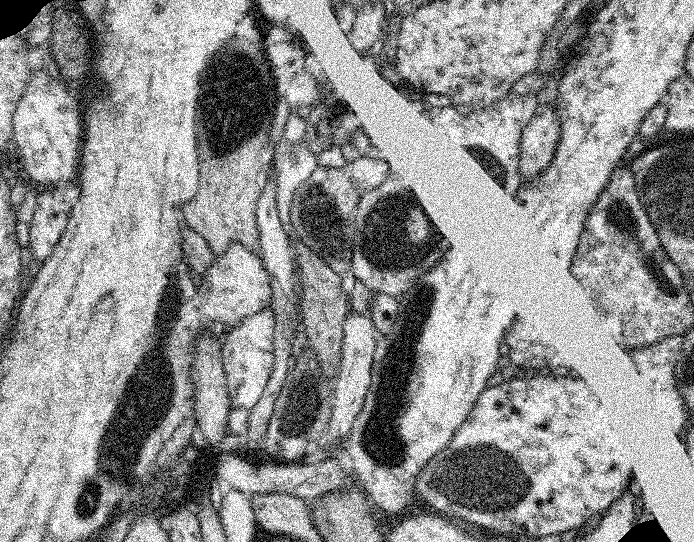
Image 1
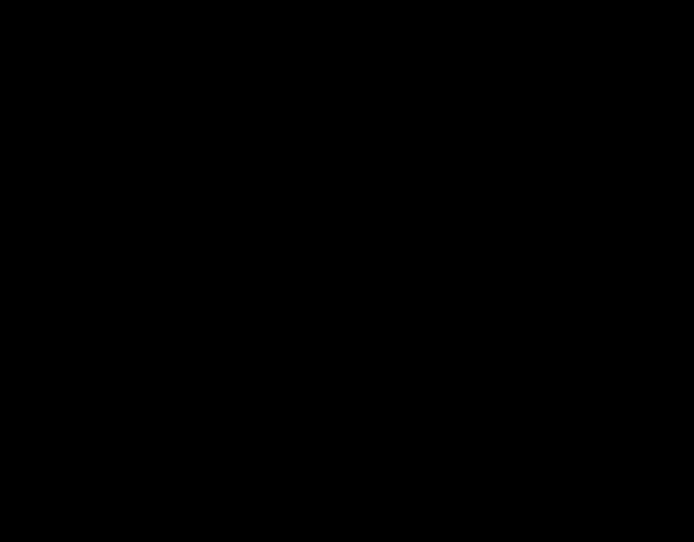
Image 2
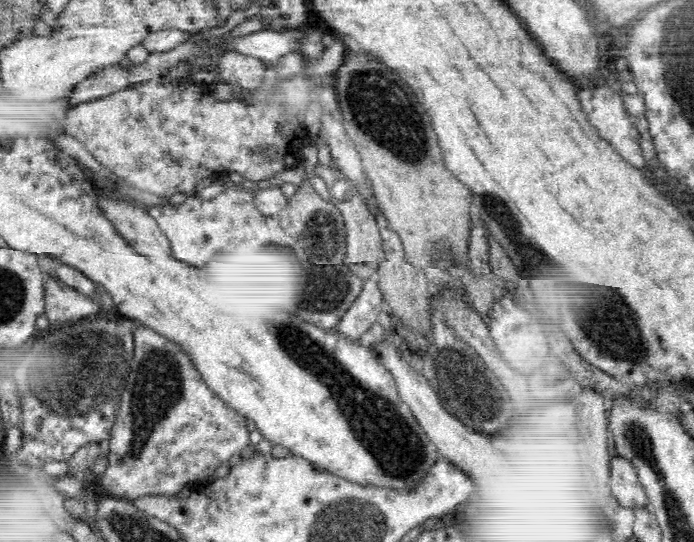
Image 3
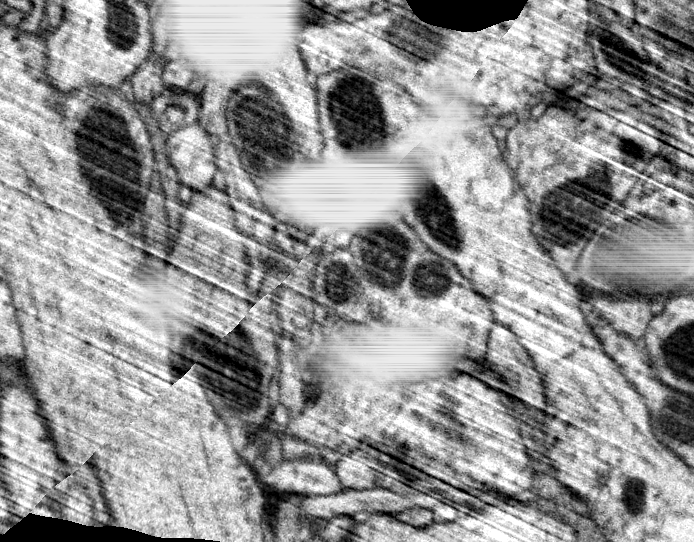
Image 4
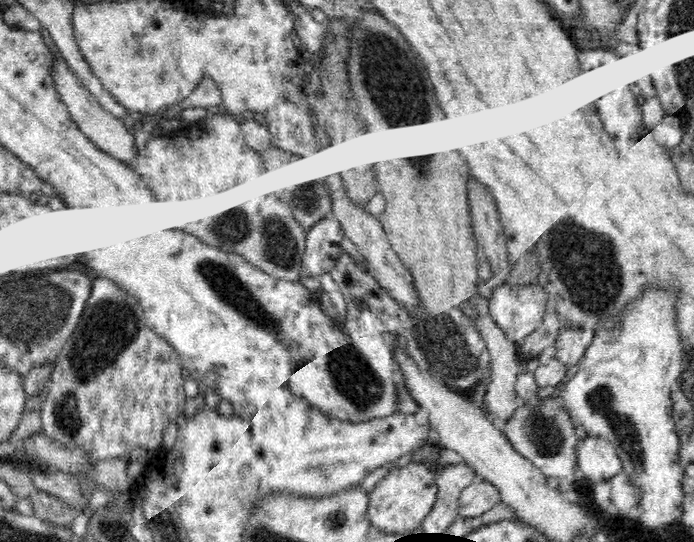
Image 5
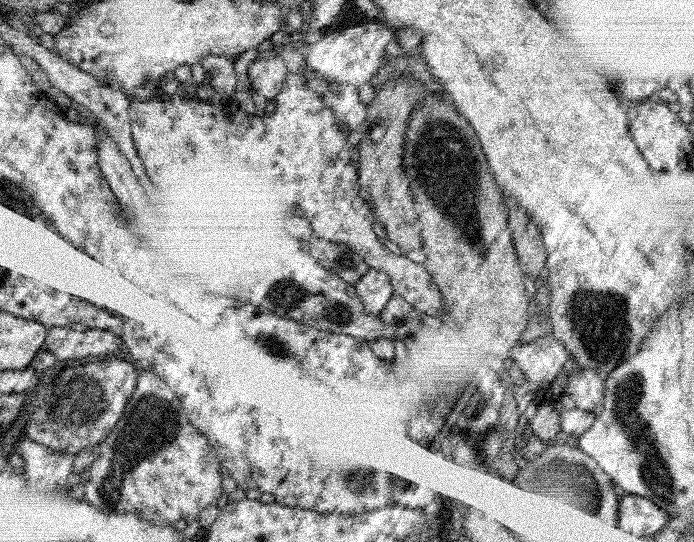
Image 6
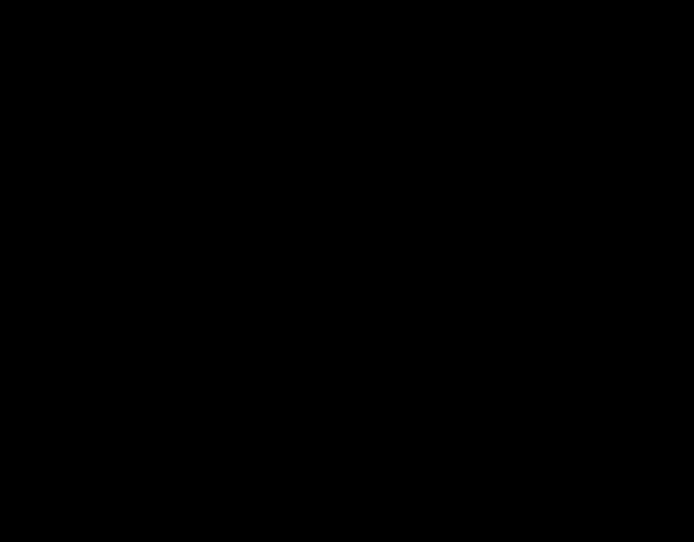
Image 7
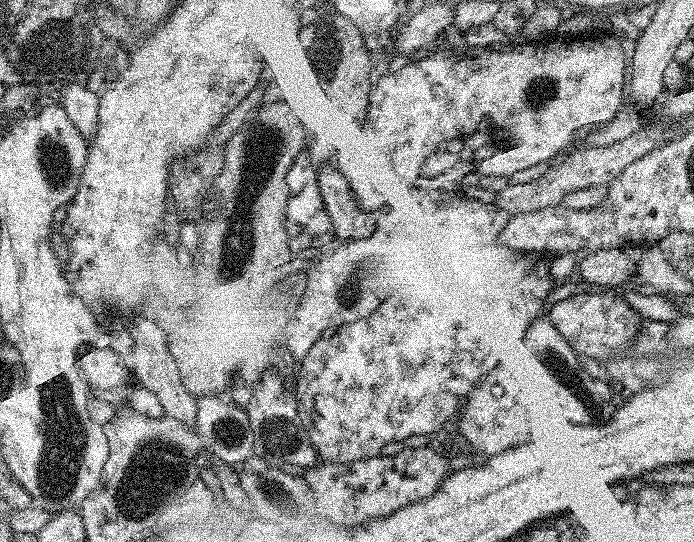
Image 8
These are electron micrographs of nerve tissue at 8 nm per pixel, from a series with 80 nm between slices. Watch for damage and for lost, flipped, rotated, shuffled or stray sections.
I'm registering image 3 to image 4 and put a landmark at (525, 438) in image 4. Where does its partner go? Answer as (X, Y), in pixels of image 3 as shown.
(91, 154)

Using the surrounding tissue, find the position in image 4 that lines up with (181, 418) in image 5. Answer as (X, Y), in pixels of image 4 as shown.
(519, 118)

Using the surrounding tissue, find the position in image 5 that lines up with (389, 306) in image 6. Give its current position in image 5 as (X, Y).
(337, 255)

